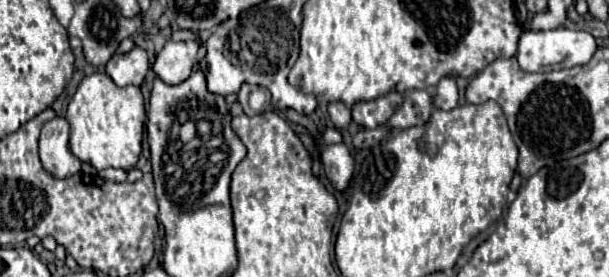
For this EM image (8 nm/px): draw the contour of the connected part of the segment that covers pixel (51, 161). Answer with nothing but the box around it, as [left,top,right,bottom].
[40,116,82,178]

